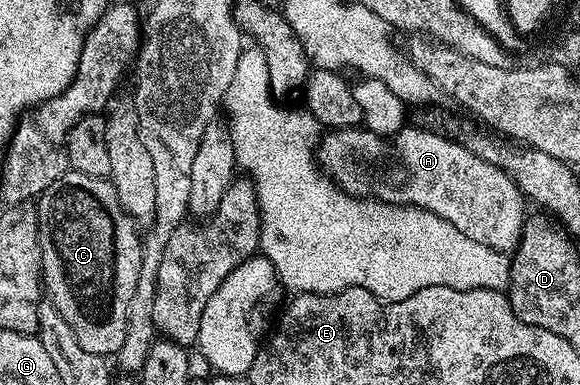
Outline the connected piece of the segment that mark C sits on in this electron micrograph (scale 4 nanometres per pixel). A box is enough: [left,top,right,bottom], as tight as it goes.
[36,169,142,356]

